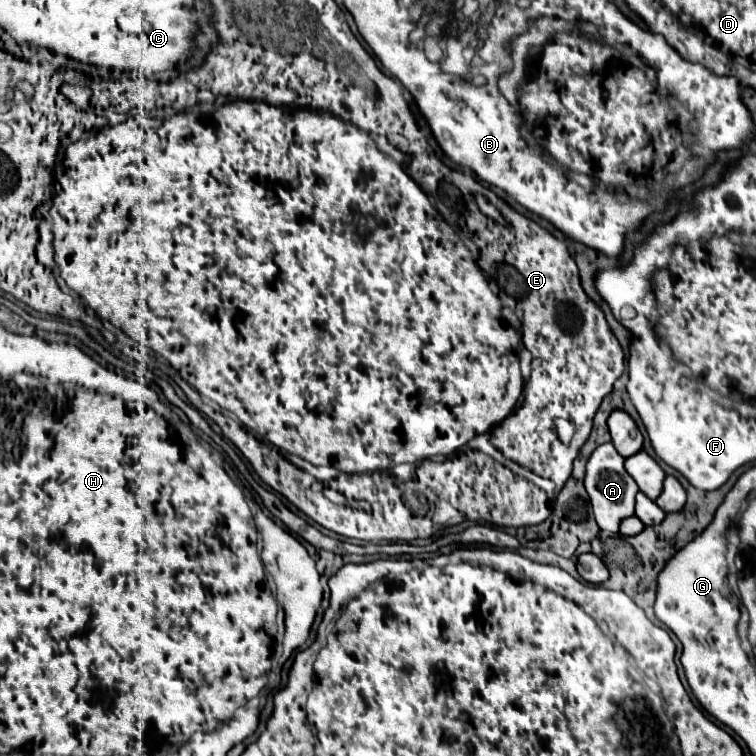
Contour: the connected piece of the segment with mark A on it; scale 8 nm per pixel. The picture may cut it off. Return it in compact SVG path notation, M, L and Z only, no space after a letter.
M604 443L604 445L596 447L596 451L590 455L590 459L586 463L584 487L590 495L590 503L592 503L592 511L594 511L594 519L598 523L598 527L604 533L616 535L620 521L634 515L634 497L638 493L638 485L626 473L624 457L618 455L618 451L612 447L612 443Z

